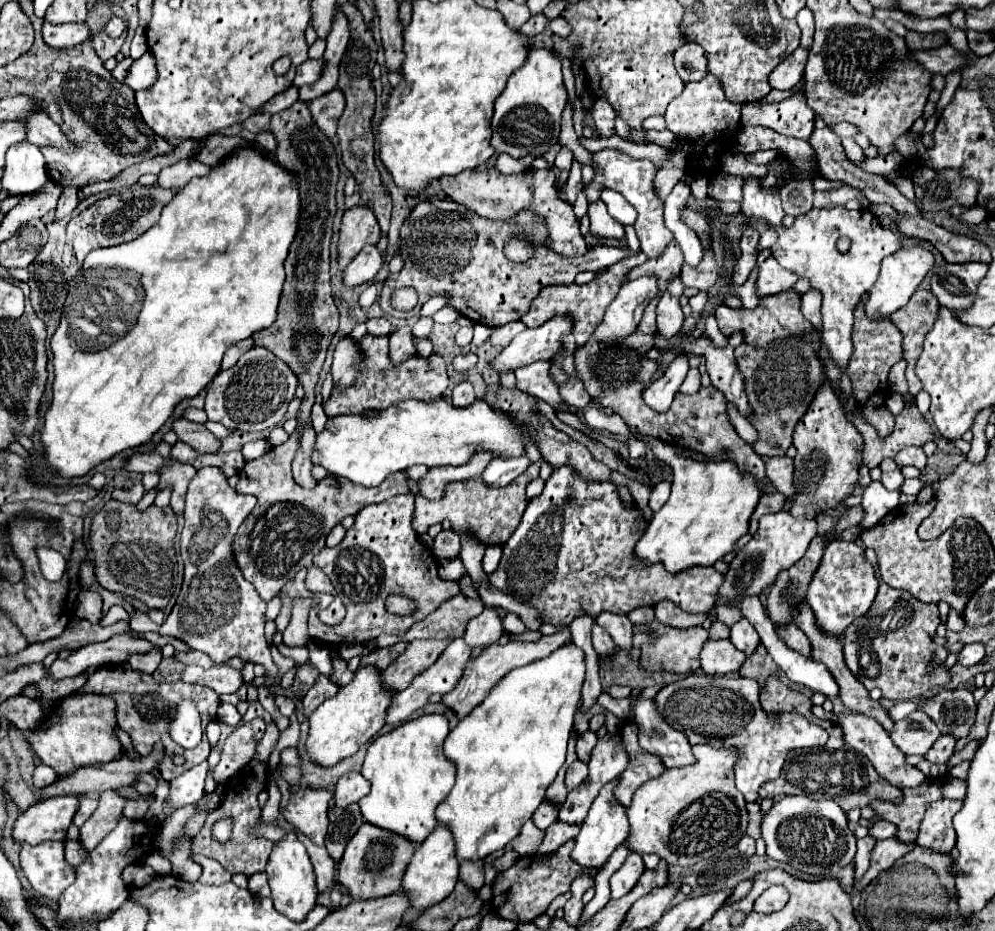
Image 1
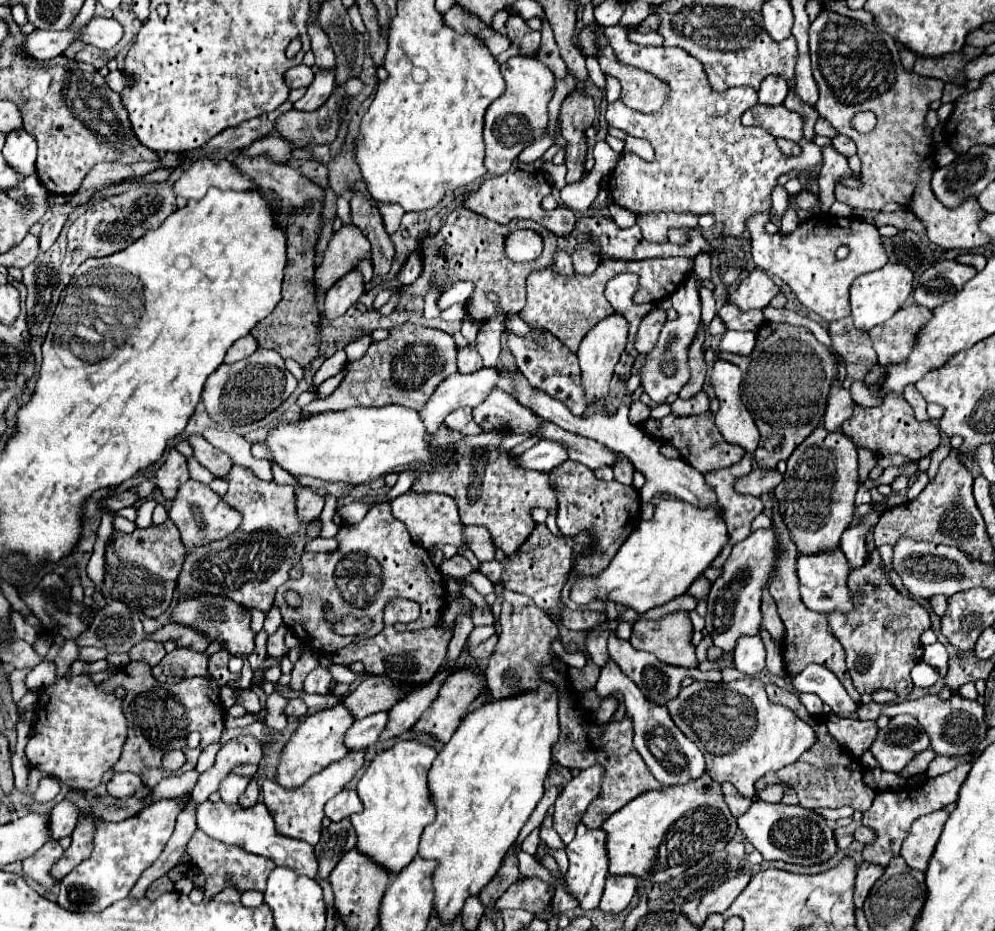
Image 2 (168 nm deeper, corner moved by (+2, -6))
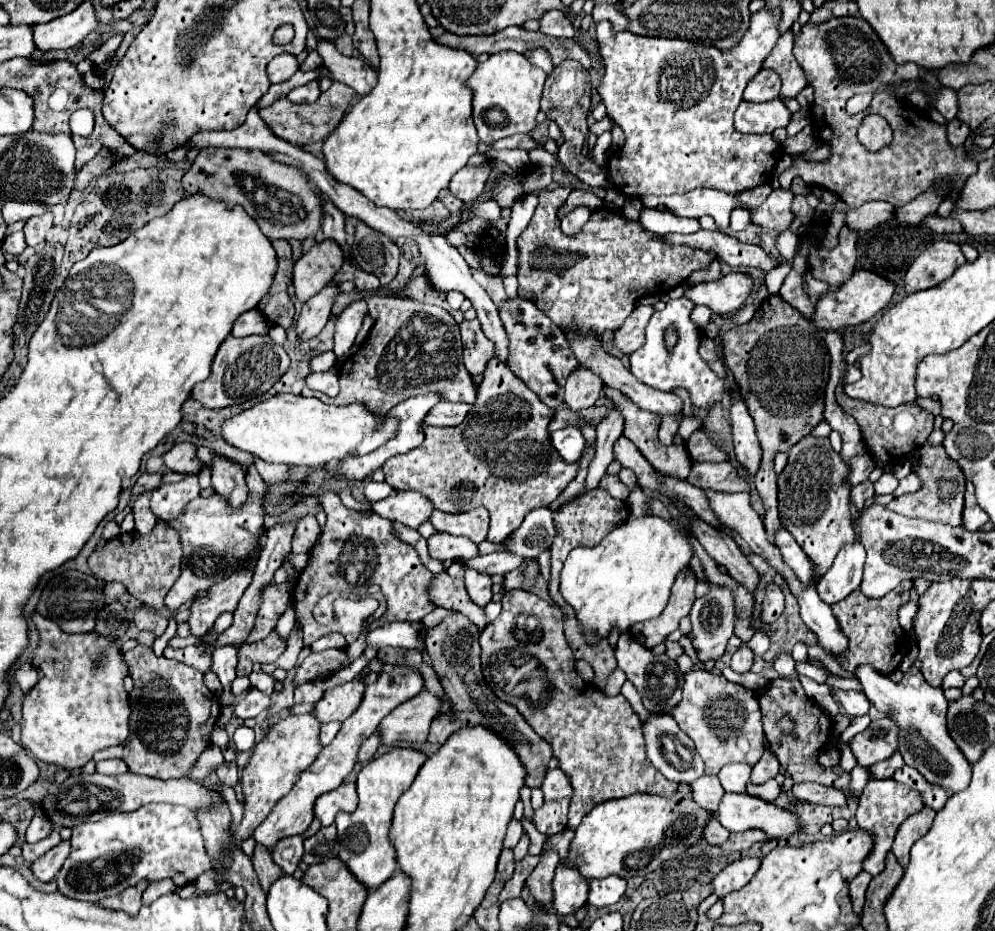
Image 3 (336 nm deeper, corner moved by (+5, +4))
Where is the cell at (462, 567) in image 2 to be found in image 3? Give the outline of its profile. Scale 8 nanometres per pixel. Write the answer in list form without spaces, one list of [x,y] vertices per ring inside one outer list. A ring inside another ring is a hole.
[[[490,553],[490,555],[478,555],[478,557],[464,561],[466,567],[476,569],[480,573],[488,573],[488,575],[494,575],[494,573],[506,575],[506,573],[518,569],[520,563],[522,563],[522,557],[518,557],[514,553]]]

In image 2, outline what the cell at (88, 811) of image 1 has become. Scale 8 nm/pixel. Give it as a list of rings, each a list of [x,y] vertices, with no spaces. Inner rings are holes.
[[[67,799],[55,803],[55,807],[49,813],[49,827],[51,827],[51,839],[59,841],[65,835],[71,835],[79,819],[79,811],[75,805]]]

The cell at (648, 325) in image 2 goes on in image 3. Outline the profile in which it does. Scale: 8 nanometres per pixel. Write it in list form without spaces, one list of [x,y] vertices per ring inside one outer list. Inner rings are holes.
[[[638,305],[624,325],[614,333],[614,345],[624,353],[634,353],[644,345],[644,329],[654,313],[652,305]]]

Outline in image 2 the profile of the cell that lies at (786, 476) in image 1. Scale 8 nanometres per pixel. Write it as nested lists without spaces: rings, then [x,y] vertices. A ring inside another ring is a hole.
[[[753,469],[745,477],[737,479],[735,491],[743,493],[743,495],[755,495],[755,497],[759,497],[763,493],[771,493],[781,483],[781,479],[783,477],[777,473],[777,469],[773,469],[773,471]]]

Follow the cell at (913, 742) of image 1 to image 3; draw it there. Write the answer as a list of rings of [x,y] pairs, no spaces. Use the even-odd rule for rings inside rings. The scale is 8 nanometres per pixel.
[[[882,717],[878,721],[872,721],[868,729],[858,733],[852,741],[852,753],[858,759],[858,765],[870,767],[874,763],[880,763],[888,759],[898,749],[898,731],[900,727],[892,717]]]

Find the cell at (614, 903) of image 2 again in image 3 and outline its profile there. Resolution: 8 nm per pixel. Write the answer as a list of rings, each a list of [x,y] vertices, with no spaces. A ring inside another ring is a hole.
[[[604,877],[604,879],[592,879],[590,881],[590,893],[588,893],[588,903],[602,909],[614,905],[626,891],[628,883],[622,877]]]

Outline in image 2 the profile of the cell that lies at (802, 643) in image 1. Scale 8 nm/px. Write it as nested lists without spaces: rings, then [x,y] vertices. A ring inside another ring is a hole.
[[[763,589],[763,599],[761,599],[761,613],[763,613],[763,621],[761,621],[761,627],[765,627],[771,637],[775,641],[781,641],[785,637],[785,627],[777,615],[777,607],[775,607],[775,601],[771,599],[769,591]]]

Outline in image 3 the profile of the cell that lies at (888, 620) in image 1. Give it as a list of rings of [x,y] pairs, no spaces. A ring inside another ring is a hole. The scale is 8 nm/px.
[[[902,581],[900,587],[892,589],[880,599],[866,597],[860,589],[854,589],[848,597],[832,605],[832,613],[836,615],[842,633],[848,637],[848,647],[840,659],[846,673],[852,675],[860,665],[868,663],[882,675],[888,675],[900,667],[900,661],[908,651],[908,643],[906,633],[898,623],[898,609],[910,601],[910,587],[912,581]]]

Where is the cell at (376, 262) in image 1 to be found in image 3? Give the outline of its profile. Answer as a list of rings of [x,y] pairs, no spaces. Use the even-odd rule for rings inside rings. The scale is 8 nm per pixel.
[[[330,281],[318,295],[314,295],[312,299],[308,299],[304,303],[298,323],[296,323],[296,333],[302,339],[316,337],[322,331],[322,327],[328,323],[328,319],[332,315],[332,305],[334,305],[338,293],[340,293],[340,283]]]

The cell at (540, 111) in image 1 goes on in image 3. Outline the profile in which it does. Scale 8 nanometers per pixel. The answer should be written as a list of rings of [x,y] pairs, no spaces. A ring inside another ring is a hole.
[[[500,51],[490,55],[488,61],[480,63],[476,73],[468,79],[468,85],[474,91],[472,107],[480,143],[492,145],[498,139],[516,133],[530,133],[536,127],[544,81],[546,73],[542,69],[536,69],[524,55],[516,51]]]

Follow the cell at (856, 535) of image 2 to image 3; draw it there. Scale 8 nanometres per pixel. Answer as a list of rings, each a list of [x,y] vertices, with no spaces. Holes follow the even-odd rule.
[[[860,541],[844,545],[836,555],[832,567],[824,573],[822,579],[818,579],[816,583],[818,595],[828,605],[832,605],[844,599],[848,593],[852,593],[862,581],[864,559],[866,559],[866,553]]]

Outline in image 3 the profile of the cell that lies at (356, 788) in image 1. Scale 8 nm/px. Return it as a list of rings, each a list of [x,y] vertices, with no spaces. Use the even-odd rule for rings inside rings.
[[[342,783],[338,789],[324,793],[318,797],[314,805],[314,815],[322,821],[322,825],[332,825],[338,811],[354,811],[358,807],[356,783]]]

